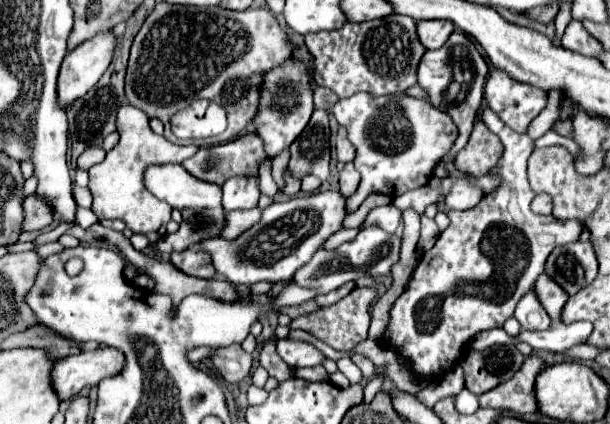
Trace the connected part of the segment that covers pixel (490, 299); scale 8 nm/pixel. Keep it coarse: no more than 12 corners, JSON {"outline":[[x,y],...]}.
{"outline":[[529,136],[421,256],[385,340],[433,378],[503,326],[583,224],[539,216]]}

